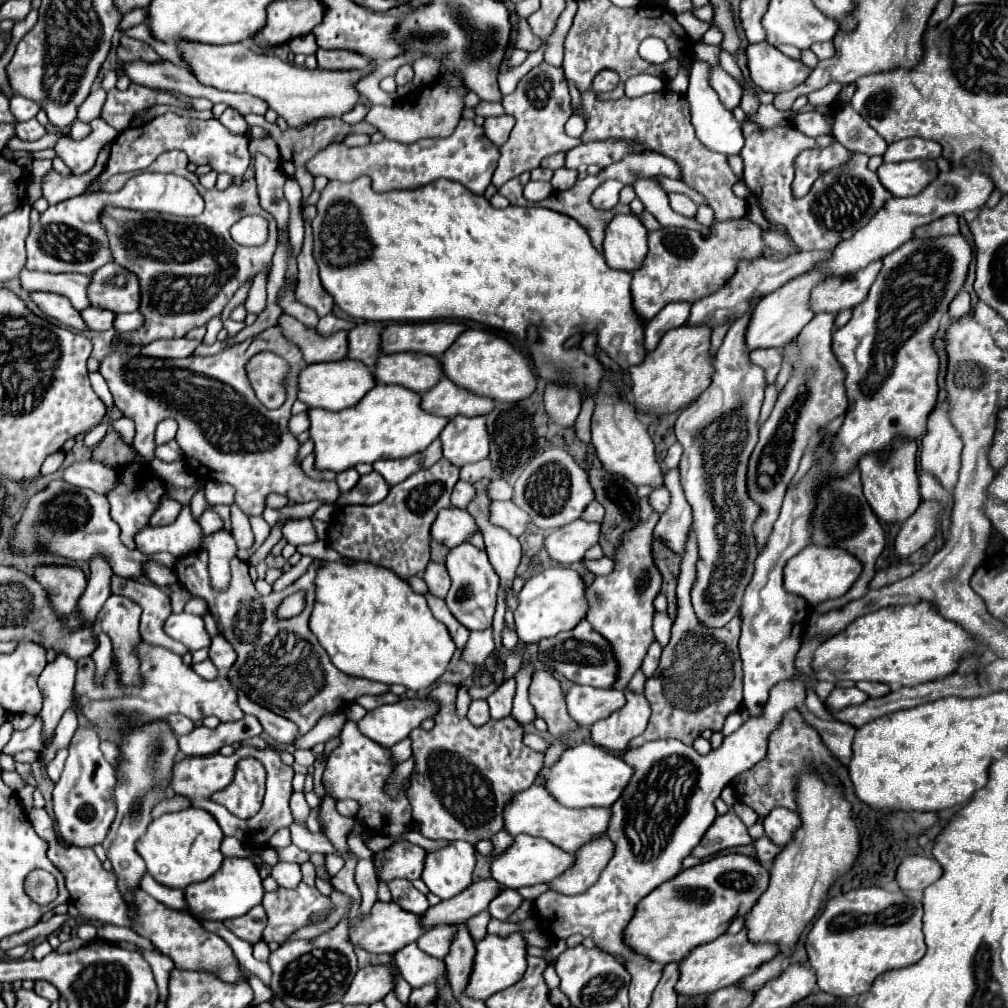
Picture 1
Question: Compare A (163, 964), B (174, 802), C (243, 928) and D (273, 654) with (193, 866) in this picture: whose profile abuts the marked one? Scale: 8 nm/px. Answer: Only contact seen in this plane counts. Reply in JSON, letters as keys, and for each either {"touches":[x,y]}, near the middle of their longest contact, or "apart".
{"A":"apart","B":{"touches":[172,812]},"C":"apart","D":"apart"}

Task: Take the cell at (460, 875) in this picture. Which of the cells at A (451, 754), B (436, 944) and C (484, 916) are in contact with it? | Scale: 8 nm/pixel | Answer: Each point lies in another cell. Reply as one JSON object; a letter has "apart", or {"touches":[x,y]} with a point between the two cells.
{"A":{"touches":[463,840]},"B":"apart","C":"apart"}

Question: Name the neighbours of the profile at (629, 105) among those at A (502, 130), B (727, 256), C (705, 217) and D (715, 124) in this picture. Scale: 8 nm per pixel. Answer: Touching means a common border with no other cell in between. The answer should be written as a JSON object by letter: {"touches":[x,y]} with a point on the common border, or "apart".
{"A":"apart","B":{"touches":[730,219]},"C":{"touches":[712,209]},"D":{"touches":[695,131]}}

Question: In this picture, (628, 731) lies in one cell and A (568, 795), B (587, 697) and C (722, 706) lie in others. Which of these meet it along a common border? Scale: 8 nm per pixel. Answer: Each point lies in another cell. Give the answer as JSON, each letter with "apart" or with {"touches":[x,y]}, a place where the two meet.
{"A":{"touches":[602,747]},"B":{"touches":[613,711]},"C":{"touches":[647,721]}}

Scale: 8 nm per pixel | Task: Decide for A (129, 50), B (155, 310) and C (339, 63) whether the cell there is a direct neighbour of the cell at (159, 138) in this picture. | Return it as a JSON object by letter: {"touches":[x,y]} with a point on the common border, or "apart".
{"A":"apart","B":{"touches":[169,150]},"C":"apart"}

